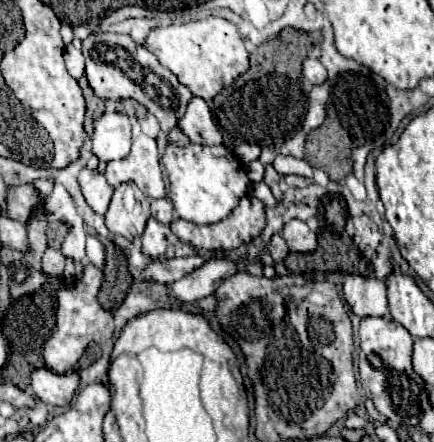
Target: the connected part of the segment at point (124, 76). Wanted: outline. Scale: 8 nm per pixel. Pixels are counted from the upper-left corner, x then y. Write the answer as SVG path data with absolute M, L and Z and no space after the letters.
M90 34L82 42L82 54L86 58L86 78L94 94L102 100L122 100L122 98L134 98L142 106L152 112L160 128L168 134L176 126L176 118L184 114L184 106L190 102L192 94L186 86L182 86L176 76L164 68L154 54L150 54L146 48L136 46L132 38L126 34Z

